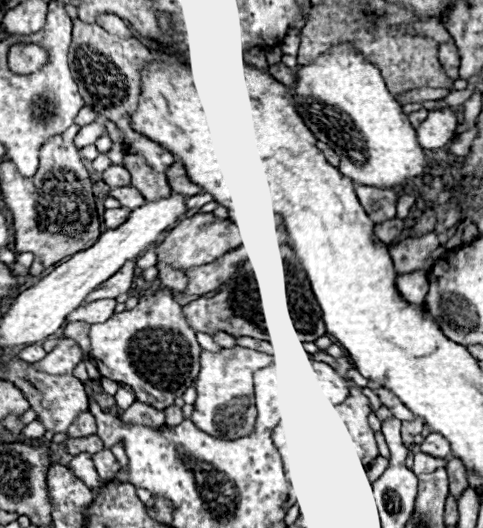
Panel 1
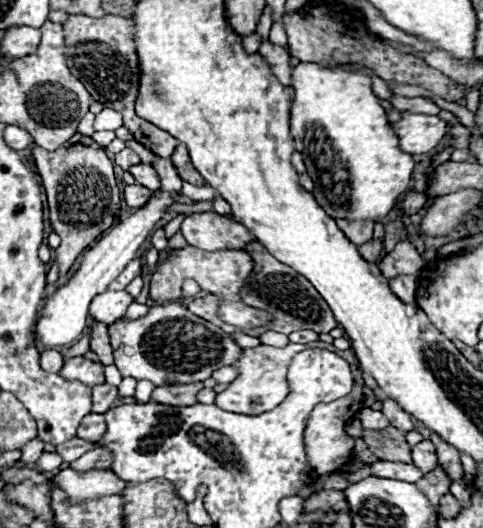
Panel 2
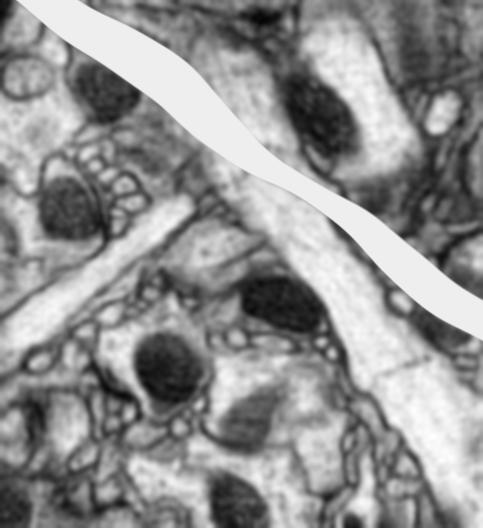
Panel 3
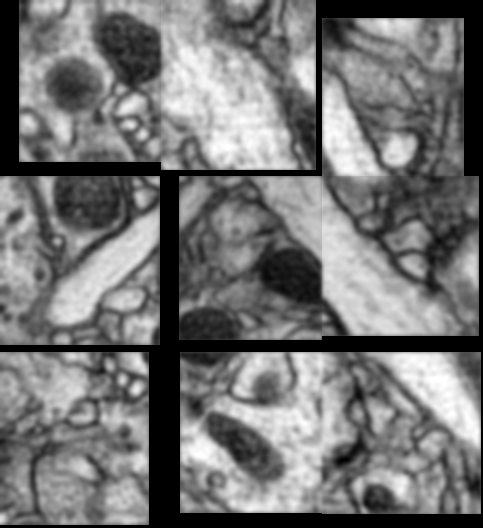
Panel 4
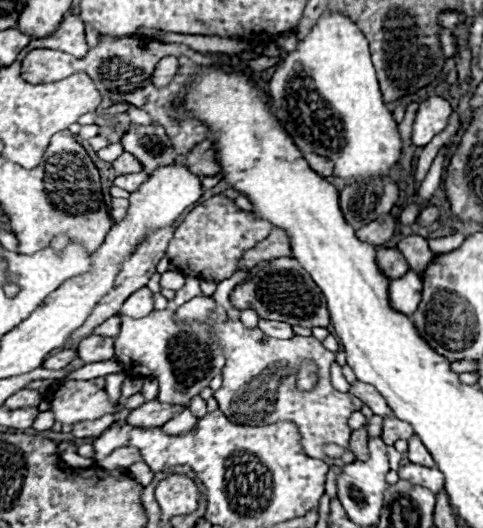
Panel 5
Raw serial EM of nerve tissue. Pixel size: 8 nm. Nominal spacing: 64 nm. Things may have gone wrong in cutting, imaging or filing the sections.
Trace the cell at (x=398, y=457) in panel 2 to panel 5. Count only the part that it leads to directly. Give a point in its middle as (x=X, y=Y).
(x=395, y=429)

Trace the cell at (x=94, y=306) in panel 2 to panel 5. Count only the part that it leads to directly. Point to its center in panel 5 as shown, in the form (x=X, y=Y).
(x=140, y=305)

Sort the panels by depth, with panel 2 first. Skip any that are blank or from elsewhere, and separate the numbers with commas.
2, 4, 1, 3, 5

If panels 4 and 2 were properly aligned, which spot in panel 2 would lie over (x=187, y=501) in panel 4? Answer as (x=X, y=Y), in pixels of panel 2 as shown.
(x=175, y=511)

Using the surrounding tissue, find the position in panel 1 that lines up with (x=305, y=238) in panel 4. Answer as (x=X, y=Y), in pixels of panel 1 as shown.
(x=302, y=243)

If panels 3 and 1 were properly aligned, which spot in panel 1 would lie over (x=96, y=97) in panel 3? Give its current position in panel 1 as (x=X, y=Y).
(x=93, y=82)

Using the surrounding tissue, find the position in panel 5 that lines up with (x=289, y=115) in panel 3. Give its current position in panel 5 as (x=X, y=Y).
(x=287, y=126)

